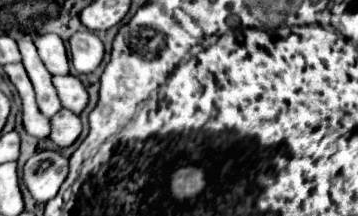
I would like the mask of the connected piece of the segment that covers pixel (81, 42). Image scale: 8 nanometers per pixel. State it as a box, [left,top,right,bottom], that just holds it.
[70,31,104,73]

